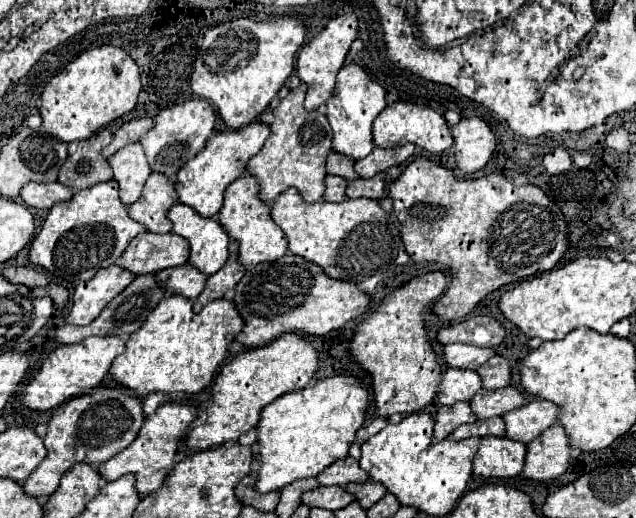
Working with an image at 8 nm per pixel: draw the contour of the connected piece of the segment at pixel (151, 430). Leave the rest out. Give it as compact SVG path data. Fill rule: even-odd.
M162 404L154 414L146 416L134 444L130 444L130 448L124 448L122 452L118 452L118 456L112 456L108 462L98 466L98 474L106 480L118 480L124 474L134 474L136 478L136 492L144 498L150 492L158 490L164 484L164 478L168 476L168 472L174 466L174 456L176 456L176 446L178 442L186 436L188 426L192 424L192 420L196 418L196 412L192 406L186 404Z

